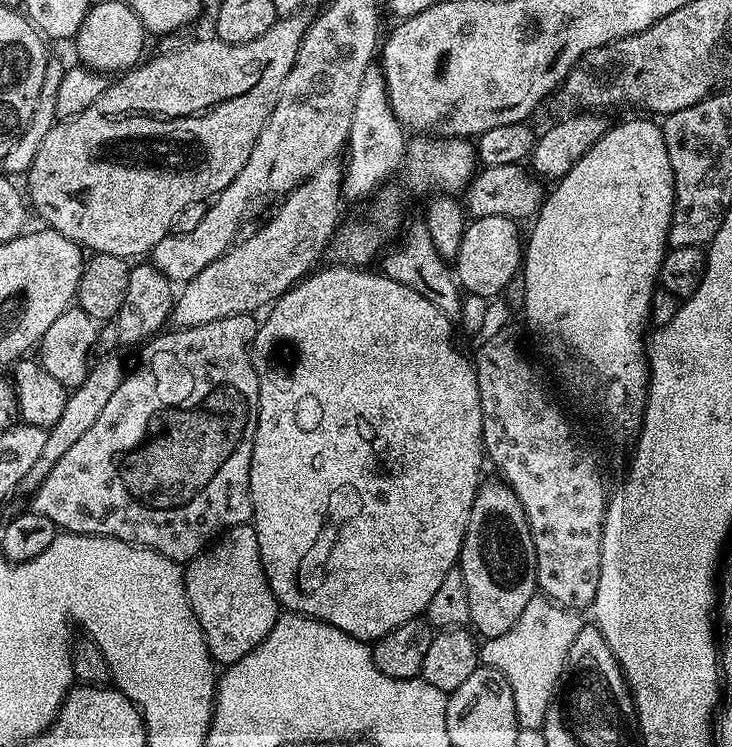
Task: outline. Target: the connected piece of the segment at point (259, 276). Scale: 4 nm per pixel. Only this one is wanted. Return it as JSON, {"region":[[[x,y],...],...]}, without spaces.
{"region":[[[339,159],[328,160],[310,179],[299,184],[293,192],[289,192],[279,201],[280,209],[253,236],[245,235],[239,242],[233,243],[223,256],[210,262],[210,266],[206,266],[202,274],[198,274],[179,289],[172,305],[171,323],[176,328],[193,328],[202,326],[206,322],[218,322],[218,318],[256,314],[259,313],[259,308],[267,309],[283,292],[293,288],[298,281],[303,280],[317,267],[316,259],[323,254],[327,244],[329,247],[333,243],[337,235],[338,225],[341,223],[340,204],[342,205],[343,200],[343,163]]]}

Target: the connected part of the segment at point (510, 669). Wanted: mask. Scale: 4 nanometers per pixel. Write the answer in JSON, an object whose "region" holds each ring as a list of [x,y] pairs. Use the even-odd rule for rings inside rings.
{"region":[[[537,594],[526,602],[522,618],[506,634],[489,636],[479,645],[480,664],[485,668],[497,668],[510,682],[514,694],[514,710],[518,714],[521,728],[543,729],[546,722],[546,710],[556,696],[570,654],[574,638],[582,623],[579,611],[563,608],[543,594]]]}

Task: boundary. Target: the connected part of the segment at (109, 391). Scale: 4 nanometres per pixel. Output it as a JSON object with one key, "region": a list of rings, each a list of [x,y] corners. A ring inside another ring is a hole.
{"region":[[[116,354],[101,355],[99,357],[101,360],[97,364],[95,361],[89,367],[84,381],[69,391],[66,410],[62,410],[62,418],[58,418],[58,422],[54,422],[54,426],[48,429],[46,447],[42,449],[38,462],[34,462],[34,466],[24,478],[22,488],[23,491],[26,490],[25,493],[35,492],[36,487],[46,478],[46,474],[54,468],[54,462],[58,462],[58,458],[62,458],[62,454],[66,454],[66,450],[70,450],[70,446],[74,446],[74,442],[78,442],[78,438],[82,438],[82,434],[86,434],[86,430],[90,430],[90,426],[98,422],[98,414],[102,414],[106,402],[110,402],[114,390],[118,390],[126,375],[126,367],[124,368],[123,362],[118,357]]]}

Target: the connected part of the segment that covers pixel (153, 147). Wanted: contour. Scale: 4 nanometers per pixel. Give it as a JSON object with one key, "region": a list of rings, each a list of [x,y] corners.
{"region":[[[299,10],[290,13],[289,16],[277,18],[270,26],[270,30],[266,30],[266,34],[262,34],[254,41],[254,52],[268,52],[268,64],[264,64],[264,68],[258,70],[258,72],[262,72],[260,84],[254,86],[254,88],[248,88],[248,94],[244,94],[236,100],[224,98],[224,106],[222,108],[218,107],[218,110],[212,108],[212,114],[206,114],[204,120],[178,120],[178,114],[176,114],[176,118],[174,118],[174,115],[170,118],[170,116],[156,116],[156,110],[126,110],[126,108],[124,110],[118,108],[118,112],[110,112],[106,116],[96,118],[94,116],[94,106],[91,104],[86,106],[86,110],[82,110],[82,114],[56,123],[50,130],[50,134],[46,134],[42,146],[38,146],[38,154],[34,154],[34,162],[26,173],[26,179],[28,179],[26,200],[31,211],[35,215],[37,212],[44,219],[43,223],[47,227],[52,228],[66,238],[70,238],[75,244],[79,244],[81,249],[87,250],[89,253],[101,252],[102,254],[114,254],[125,258],[147,257],[152,248],[158,246],[158,242],[162,242],[162,238],[166,238],[173,231],[178,214],[182,214],[184,207],[190,206],[190,202],[208,202],[219,196],[223,188],[230,186],[230,182],[234,182],[234,178],[242,170],[242,166],[246,166],[246,158],[250,158],[250,150],[254,150],[254,142],[258,142],[258,134],[262,134],[262,126],[266,126],[266,118],[270,118],[270,114],[278,102],[282,82],[286,82],[286,74],[290,74],[290,70],[294,66],[294,58],[298,58],[298,46],[302,42],[310,23],[309,13],[306,13],[307,11]]]}

